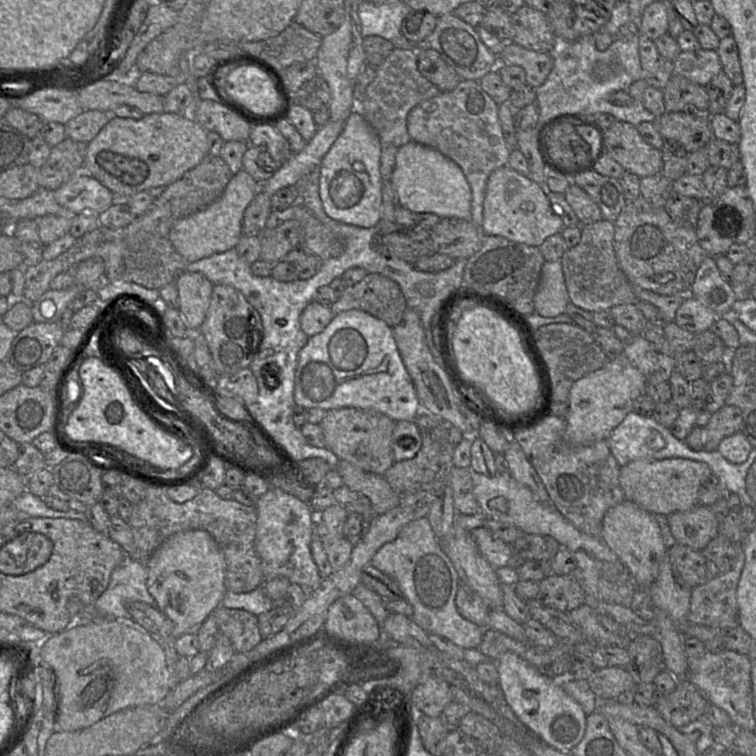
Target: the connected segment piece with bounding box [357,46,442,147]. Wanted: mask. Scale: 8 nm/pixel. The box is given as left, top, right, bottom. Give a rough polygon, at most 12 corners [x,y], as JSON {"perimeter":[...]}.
{"perimeter":[[394,47],[357,108],[382,143],[411,140],[409,111],[442,91]]}

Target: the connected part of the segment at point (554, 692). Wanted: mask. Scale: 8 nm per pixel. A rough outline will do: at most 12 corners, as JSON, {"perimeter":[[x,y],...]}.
{"perimeter":[[512,652],[495,662],[518,720],[570,753],[587,715],[561,687]]}

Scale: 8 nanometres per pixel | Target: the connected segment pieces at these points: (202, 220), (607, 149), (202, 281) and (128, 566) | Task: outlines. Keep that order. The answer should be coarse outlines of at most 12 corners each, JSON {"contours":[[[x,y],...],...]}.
{"contours":[[[244,169],[169,238],[186,262],[235,248],[260,184]],[[637,127],[602,130],[604,155],[639,178],[662,173],[661,150]],[[181,272],[174,284],[186,327],[197,332],[214,284]],[[126,556],[94,603],[100,617],[131,619],[128,603],[155,605],[144,562]]]}

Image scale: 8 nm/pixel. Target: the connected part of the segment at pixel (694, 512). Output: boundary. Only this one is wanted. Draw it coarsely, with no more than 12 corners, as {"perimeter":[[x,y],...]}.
{"perimeter":[[710,507],[669,514],[676,543],[702,551],[719,533]]}

